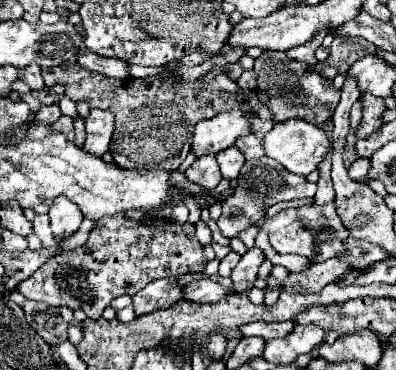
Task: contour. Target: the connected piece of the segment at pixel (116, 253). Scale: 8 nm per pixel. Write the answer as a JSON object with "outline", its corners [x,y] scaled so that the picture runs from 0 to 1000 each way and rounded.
{"outline":[[[268,584],[247,595],[247,611],[227,627],[222,649],[177,676],[177,681],[146,681],[126,703],[116,703],[111,719],[96,724],[76,751],[66,751],[56,768],[45,768],[45,784],[71,805],[91,816],[116,816],[121,827],[172,827],[177,838],[212,838],[222,859],[247,865],[263,832],[308,795],[348,795],[374,762],[399,751],[429,751],[429,746],[460,746],[460,741],[495,741],[510,735],[525,703],[515,697],[515,670],[490,638],[490,611],[470,600],[470,611],[449,611],[439,600],[424,600],[414,622],[399,622],[389,611],[364,611],[359,600],[313,589],[313,584]]]}

